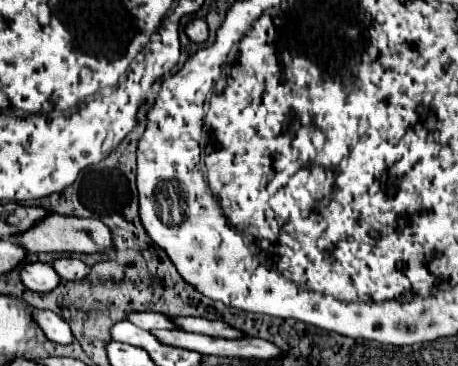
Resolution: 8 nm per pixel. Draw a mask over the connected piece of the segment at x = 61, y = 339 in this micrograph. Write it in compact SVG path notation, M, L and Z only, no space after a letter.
M34 309L34 319L40 325L40 329L44 331L44 335L60 345L68 345L74 343L74 335L70 331L70 325L58 317L54 311L48 309Z

